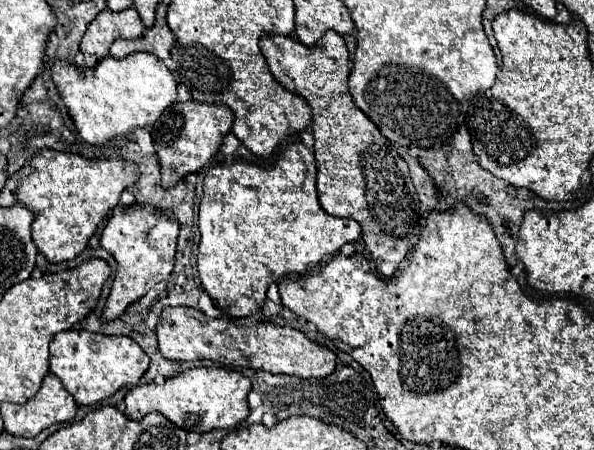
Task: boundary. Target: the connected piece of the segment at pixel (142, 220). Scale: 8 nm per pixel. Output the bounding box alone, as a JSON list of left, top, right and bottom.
[100,206,178,320]

